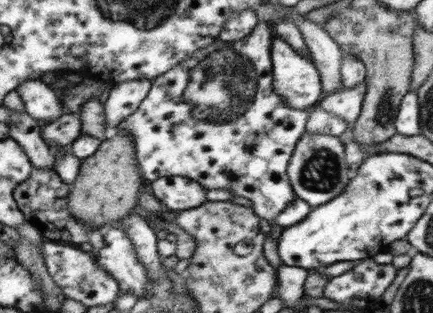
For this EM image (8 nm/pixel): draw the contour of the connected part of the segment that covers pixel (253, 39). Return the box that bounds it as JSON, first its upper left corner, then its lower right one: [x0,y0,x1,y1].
[119,22,309,225]

